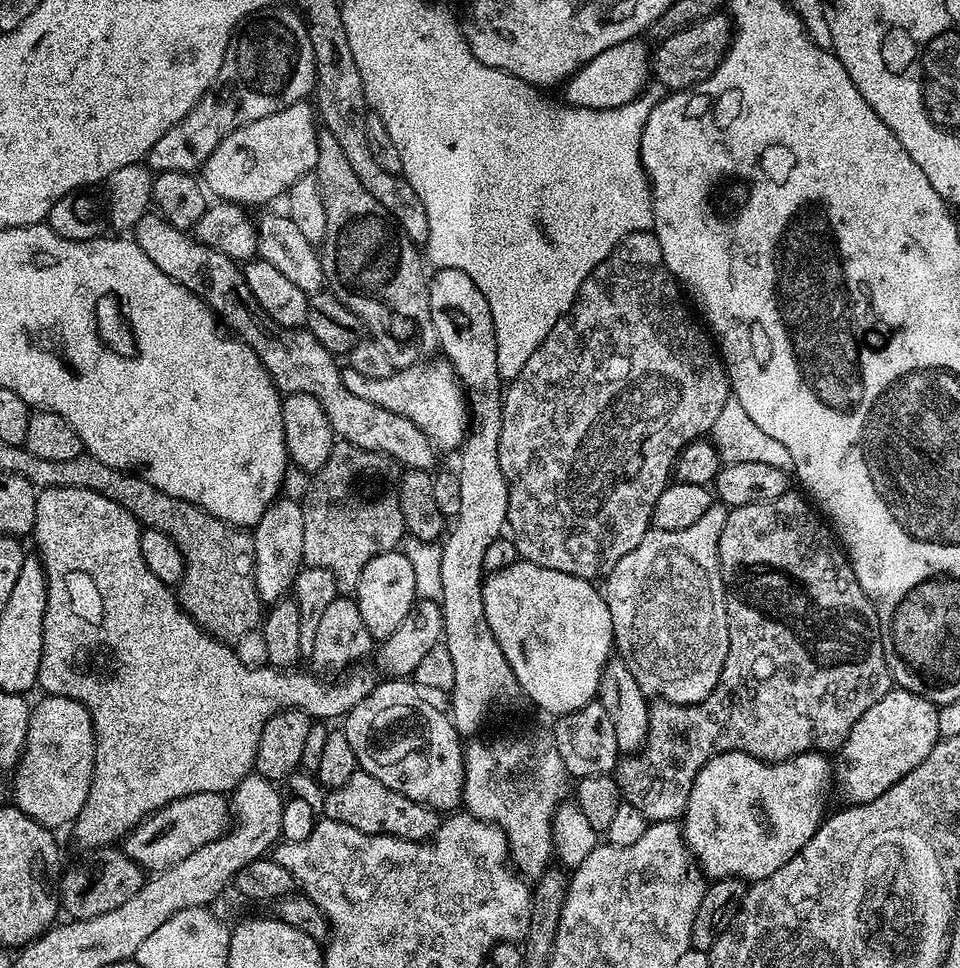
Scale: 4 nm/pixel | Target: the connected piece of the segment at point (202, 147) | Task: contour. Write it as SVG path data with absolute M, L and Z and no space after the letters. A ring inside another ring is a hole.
M295 7L264 8L249 16L233 32L218 78L214 78L194 110L154 142L146 157L147 167L153 173L199 173L222 138L243 124L266 118L291 104L307 101L315 87L314 46L310 46L310 34L303 16Z

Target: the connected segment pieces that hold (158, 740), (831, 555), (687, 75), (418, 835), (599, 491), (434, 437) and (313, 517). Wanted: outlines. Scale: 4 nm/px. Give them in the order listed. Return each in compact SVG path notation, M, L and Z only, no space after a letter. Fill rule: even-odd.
M62 486L61 488L45 488L37 495L36 498L36 521L31 530L31 535L36 536L36 548L35 551L40 557L42 566L44 567L44 573L48 579L48 601L46 602L46 614L44 615L44 633L42 634L42 662L38 666L38 678L36 679L39 691L41 693L50 696L65 696L70 698L74 702L78 702L88 713L92 719L92 725L94 726L94 734L96 735L96 753L94 754L94 770L92 771L92 785L90 786L90 794L86 794L86 802L82 806L82 810L77 814L74 821L74 829L76 828L76 840L80 844L85 844L88 850L99 850L105 846L115 845L117 842L123 841L124 837L140 823L141 820L146 816L152 815L153 812L157 812L160 808L164 808L170 802L174 802L178 798L183 796L189 796L190 794L202 794L203 792L219 792L221 794L231 793L233 788L239 786L243 780L250 775L250 773L256 767L256 755L258 754L258 738L262 738L262 726L268 721L275 712L282 712L286 708L299 708L301 712L304 712L310 718L315 718L320 722L332 722L332 719L343 718L348 715L348 711L354 706L358 706L358 702L362 702L362 698L366 698L372 691L375 690L378 683L378 673L375 667L369 666L367 663L361 662L359 664L353 664L351 668L347 669L339 677L340 684L327 684L327 679L321 678L319 675L313 674L311 671L308 672L296 672L300 670L277 670L271 666L263 666L264 668L247 668L242 661L236 657L235 647L229 646L223 640L214 640L212 635L208 632L204 632L196 625L193 620L190 619L185 613L183 608L180 607L180 601L177 593L173 591L171 587L162 582L158 582L158 578L154 578L154 574L150 574L150 569L146 567L146 562L142 559L142 546L140 545L140 533L142 531L142 525L131 512L128 511L125 505L119 504L118 502L110 502L110 498L106 498L102 494L98 494L94 490L82 490L81 488L75 488L74 486Z
M790 490L773 500L731 509L726 518L726 526L722 526L722 538L718 542L718 558L720 573L726 585L724 601L730 630L730 650L726 654L726 662L722 666L718 686L700 704L672 704L669 700L657 699L648 710L648 741L639 752L625 755L616 765L614 777L620 787L623 803L634 806L634 810L640 811L649 822L679 821L683 817L690 798L690 790L694 786L694 778L698 778L698 770L702 770L702 766L711 756L717 756L720 752L745 752L759 760L775 762L788 760L791 756L803 752L831 753L831 748L833 751L843 744L854 722L858 722L858 718L862 718L862 714L866 714L866 710L870 710L870 706L874 706L878 698L891 692L894 687L892 675L886 666L886 654L882 646L876 607L862 590L833 529L825 523L821 513L799 491Z
M717 14L707 16L702 22L694 22L694 26L686 26L686 30L659 41L650 56L650 72L655 83L662 85L665 90L679 90L701 84L722 62L732 42L733 31L729 17Z
M363 770L351 774L337 788L325 791L323 815L329 820L354 826L354 830L362 830L362 834L397 836L407 840L428 839L436 833L442 819L441 813L435 808L414 802L414 798L406 798L406 794L398 794L398 790L390 790L390 786L378 782L378 778Z
M649 230L630 234L622 238L618 246L614 246L614 250L601 264L594 266L586 282L582 282L570 311L557 322L554 330L550 330L550 334L546 334L542 346L538 346L538 350L530 354L530 359L526 366L522 366L518 378L503 389L498 462L508 483L506 528L510 538L516 543L516 555L519 559L546 566L546 570L562 570L562 574L595 581L596 575L600 575L600 578L607 577L614 566L618 566L618 562L622 562L622 558L626 558L626 554L630 554L630 550L634 550L634 546L638 546L638 542L642 542L644 535L650 531L652 507L654 502L658 502L658 494L662 494L662 490L670 483L676 455L691 440L707 437L711 433L714 422L718 422L718 414L722 414L722 406L726 406L730 399L728 371L724 369L717 345L686 300L684 305L683 299L685 297L682 295L681 285L676 277L668 273L668 267L662 262L662 248L658 246L656 233Z
M443 358L431 360L412 364L409 368L397 368L384 378L367 377L344 366L340 369L340 377L350 394L358 394L358 398L366 398L366 402L374 402L394 414L402 414L402 418L410 418L410 422L430 438L432 447L444 453L451 448L452 451L459 449L464 443L470 427L470 413L466 393L452 365Z
M336 442L330 458L311 477L312 485L302 495L302 554L309 568L325 568L334 574L336 591L355 593L356 583L370 558L399 549L406 536L402 510L396 493L397 477L392 476L393 461L381 452L362 450L353 444Z

